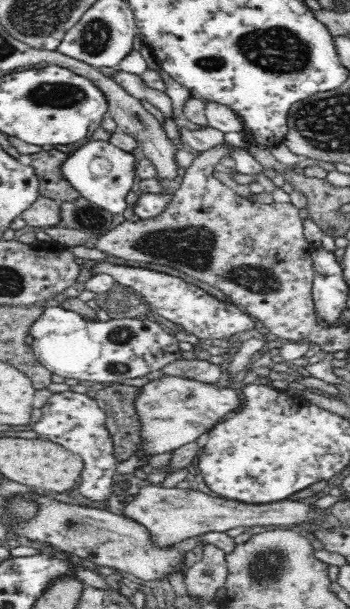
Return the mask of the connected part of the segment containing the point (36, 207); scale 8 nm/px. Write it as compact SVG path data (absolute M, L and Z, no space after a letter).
M38 195L38 198L19 216L25 220L27 229L62 226L61 207L61 203Z

